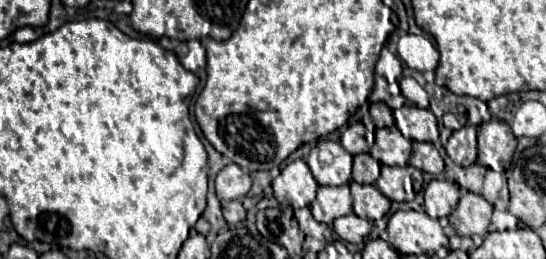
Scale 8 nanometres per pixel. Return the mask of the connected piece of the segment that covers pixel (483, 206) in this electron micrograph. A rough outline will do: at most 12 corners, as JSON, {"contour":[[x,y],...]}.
{"contour":[[463,192],[449,224],[459,236],[487,234],[493,206]]}

